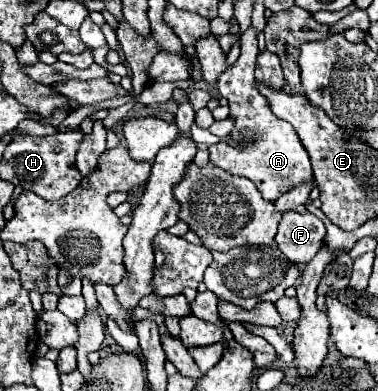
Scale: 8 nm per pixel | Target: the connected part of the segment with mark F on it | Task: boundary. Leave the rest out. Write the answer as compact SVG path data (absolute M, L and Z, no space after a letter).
M287 211L283 213L283 219L279 223L277 231L277 245L289 261L295 265L305 265L309 257L315 257L317 249L321 249L325 239L325 225L321 219L317 219L311 213L295 213Z

